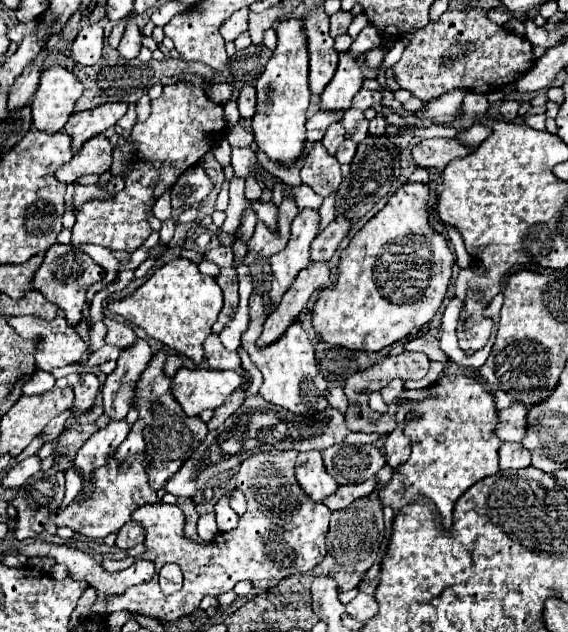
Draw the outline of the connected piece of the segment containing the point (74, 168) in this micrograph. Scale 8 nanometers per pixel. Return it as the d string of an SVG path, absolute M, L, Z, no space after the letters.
M104 134L86 140L78 154L68 164L58 168L56 178L62 182L76 182L84 174L104 174L112 164L112 144Z

